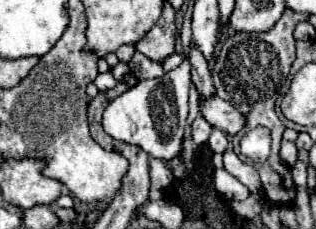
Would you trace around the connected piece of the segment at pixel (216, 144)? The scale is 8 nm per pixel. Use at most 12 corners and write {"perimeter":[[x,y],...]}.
{"perimeter":[[213,127],[209,147],[215,153],[227,149],[227,133]]}

